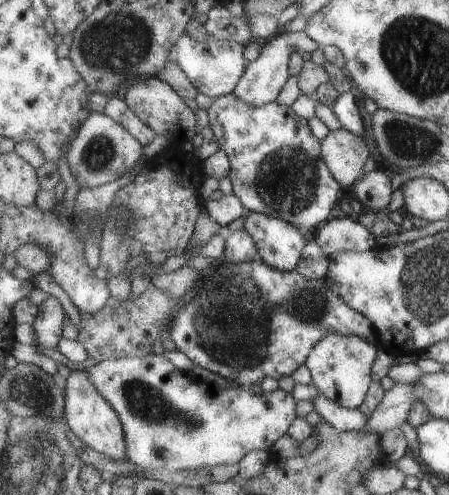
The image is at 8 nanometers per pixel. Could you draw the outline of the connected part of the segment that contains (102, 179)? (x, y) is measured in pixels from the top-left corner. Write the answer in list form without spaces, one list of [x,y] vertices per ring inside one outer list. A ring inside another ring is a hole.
[[[92,112],[70,144],[68,163],[79,188],[108,185],[120,179],[142,155],[143,145],[122,124],[103,112]]]

